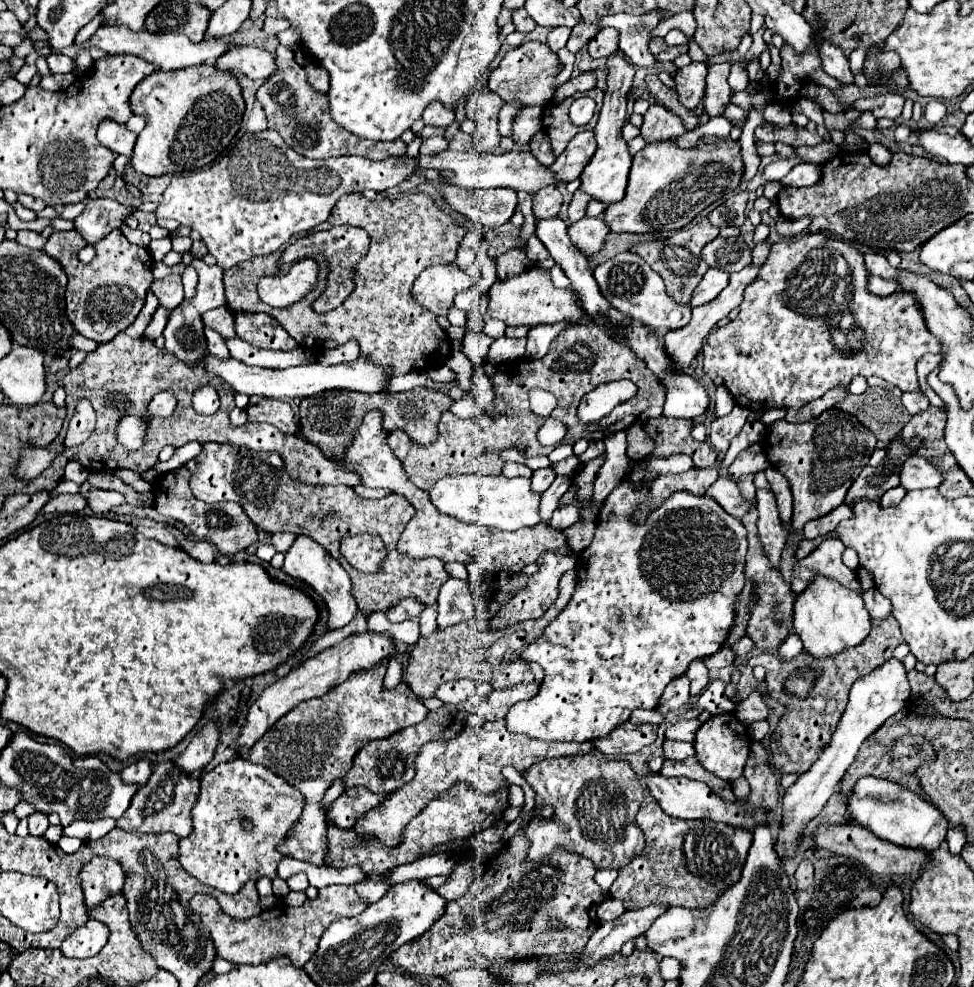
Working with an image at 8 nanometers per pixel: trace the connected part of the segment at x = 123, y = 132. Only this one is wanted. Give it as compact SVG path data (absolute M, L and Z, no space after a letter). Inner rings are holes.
M106 119L106 123L100 123L100 127L98 127L98 139L100 139L102 145L110 147L112 151L130 157L132 149L134 149L136 133L128 131L126 125L112 123L112 121Z

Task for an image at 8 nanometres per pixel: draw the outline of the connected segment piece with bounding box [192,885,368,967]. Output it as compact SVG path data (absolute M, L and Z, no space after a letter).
M330 885L320 889L318 897L312 901L304 901L300 907L290 907L290 905L278 905L274 909L262 911L256 919L248 921L238 921L228 915L224 915L214 899L210 895L196 895L192 899L192 911L198 911L202 925L208 927L218 957L234 963L234 965L260 965L266 963L274 957L290 957L294 967L304 967L304 963L316 953L318 941L322 933L328 929L328 925L334 919L340 917L350 917L358 915L368 907L366 901L362 901L354 887L348 885Z

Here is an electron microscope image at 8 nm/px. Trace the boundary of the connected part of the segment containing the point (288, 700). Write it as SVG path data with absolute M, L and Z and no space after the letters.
M362 631L362 633L354 633L350 637L346 637L344 641L340 641L338 645L318 653L316 657L308 659L306 663L302 663L298 669L292 669L284 679L276 681L274 685L266 687L262 691L262 695L252 703L246 725L242 727L242 735L238 737L238 749L244 755L242 747L252 747L252 743L256 743L282 715L286 715L294 705L298 705L300 701L312 699L312 697L320 697L324 695L328 689L344 683L344 679L348 679L352 673L362 671L362 669L372 669L376 667L382 659L392 659L396 655L396 647L394 647L394 637L390 633L376 633L376 631Z

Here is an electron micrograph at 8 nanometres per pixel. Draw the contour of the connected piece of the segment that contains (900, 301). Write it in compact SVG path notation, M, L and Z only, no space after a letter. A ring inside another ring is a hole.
M800 233L794 237L786 237L780 239L778 243L772 245L772 251L766 259L766 263L762 265L760 271L760 279L756 279L756 283L752 283L752 287L748 287L746 295L744 295L744 303L740 305L740 315L730 321L728 325L720 327L718 331L708 335L706 345L702 347L702 355L704 355L704 373L714 379L714 377L722 377L724 379L724 387L734 395L736 403L740 403L740 407L746 407L750 411L768 411L768 409L776 409L776 407L784 407L784 409L796 409L796 407L804 407L806 403L822 397L826 391L834 389L834 387L844 387L848 389L852 379L856 375L876 375L896 387L900 387L902 391L916 391L918 389L918 377L916 377L916 363L924 353L942 353L942 343L940 339L936 339L924 321L924 315L920 311L920 305L916 303L916 299L910 293L904 291L896 291L888 297L878 297L874 293L868 291L868 271L864 265L864 255L860 253L860 249L844 239L836 239L828 233Z

